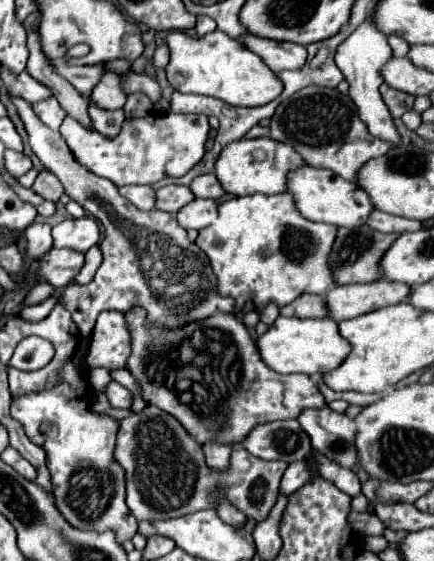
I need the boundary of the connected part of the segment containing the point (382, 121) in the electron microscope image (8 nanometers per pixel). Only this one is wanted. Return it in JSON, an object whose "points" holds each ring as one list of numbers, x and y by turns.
{"points":[[370,18,360,24,340,46,338,46,338,52,336,52,336,66,342,70,346,82,350,84,348,88,348,96,354,100,354,104,358,106,358,116,362,122,366,122,368,130,372,136,376,138,382,138,384,142,392,144,392,146,398,146,402,142,400,134,398,134,398,128,378,92,380,84,384,82,380,72,384,68,384,64,392,58,392,50,388,46,388,38,386,34,382,34,380,30,374,28,374,24,370,22]]}

